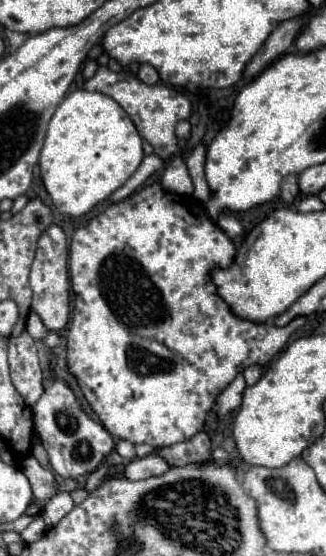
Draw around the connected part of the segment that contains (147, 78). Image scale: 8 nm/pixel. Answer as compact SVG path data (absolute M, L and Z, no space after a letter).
M142 64L140 72L138 72L138 78L144 80L146 84L156 84L158 82L158 72L150 64Z

